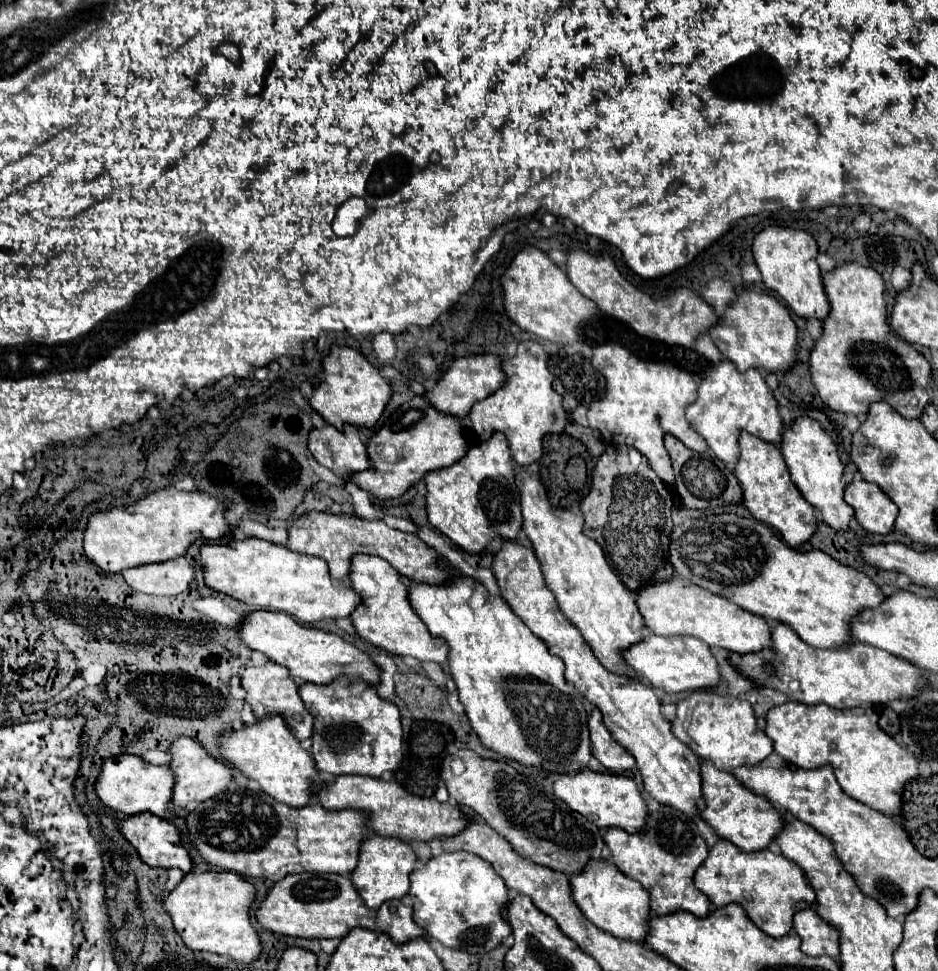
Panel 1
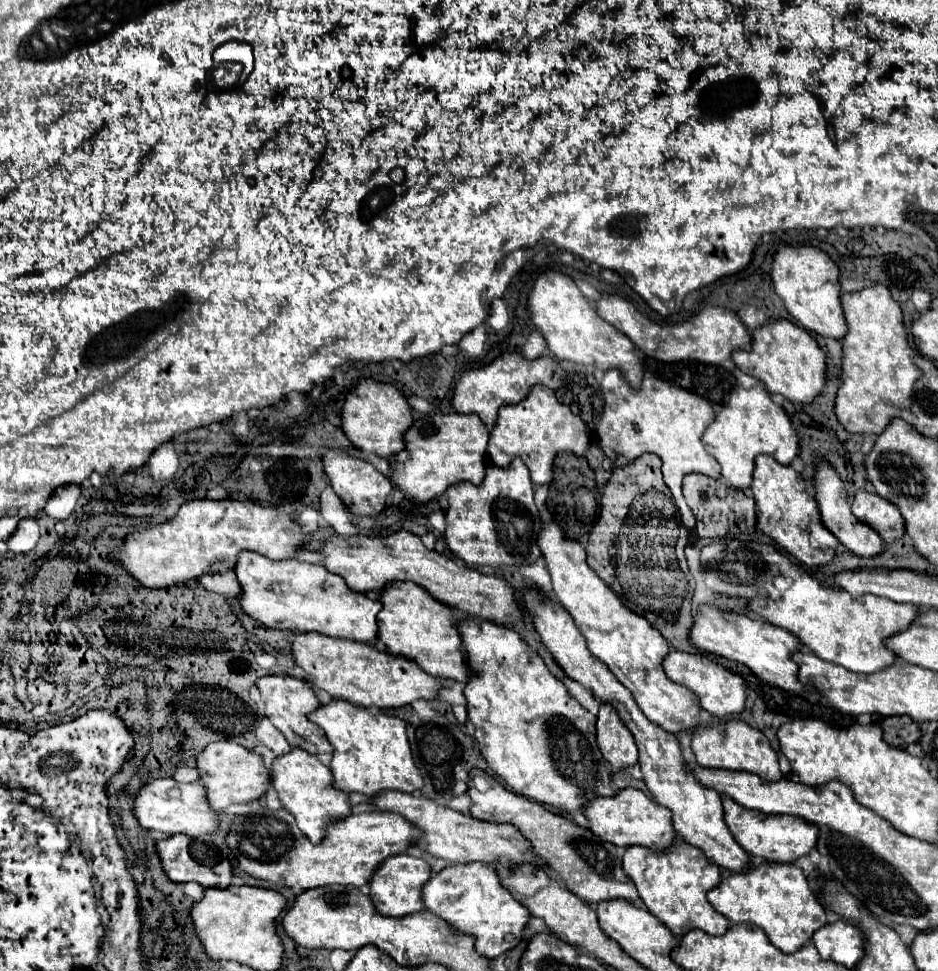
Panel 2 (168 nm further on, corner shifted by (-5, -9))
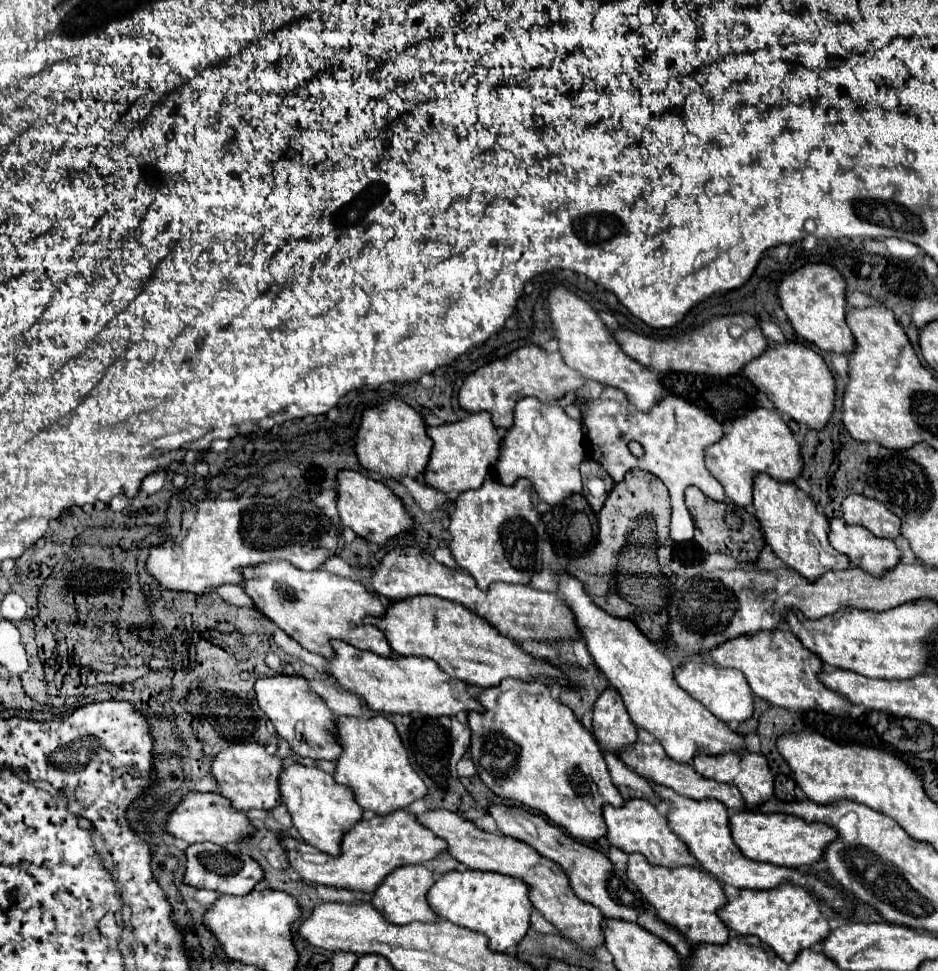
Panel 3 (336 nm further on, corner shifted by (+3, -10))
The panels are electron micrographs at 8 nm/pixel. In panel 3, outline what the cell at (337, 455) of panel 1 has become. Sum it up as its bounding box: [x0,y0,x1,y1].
[336,470,412,544]

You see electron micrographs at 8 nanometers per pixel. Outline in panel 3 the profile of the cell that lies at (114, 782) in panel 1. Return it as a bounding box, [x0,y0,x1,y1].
[166,792,252,844]

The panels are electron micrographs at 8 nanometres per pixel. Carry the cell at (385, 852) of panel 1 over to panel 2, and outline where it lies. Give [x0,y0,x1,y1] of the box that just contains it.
[370,853,432,917]

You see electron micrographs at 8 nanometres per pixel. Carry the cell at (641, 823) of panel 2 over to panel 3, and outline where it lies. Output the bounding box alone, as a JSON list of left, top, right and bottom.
[602,798,696,868]

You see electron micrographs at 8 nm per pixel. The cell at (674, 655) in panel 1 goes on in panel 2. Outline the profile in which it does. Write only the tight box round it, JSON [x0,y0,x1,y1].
[664,651,746,717]

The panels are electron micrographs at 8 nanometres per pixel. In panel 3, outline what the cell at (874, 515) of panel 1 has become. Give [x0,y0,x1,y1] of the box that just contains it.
[842,494,900,538]

